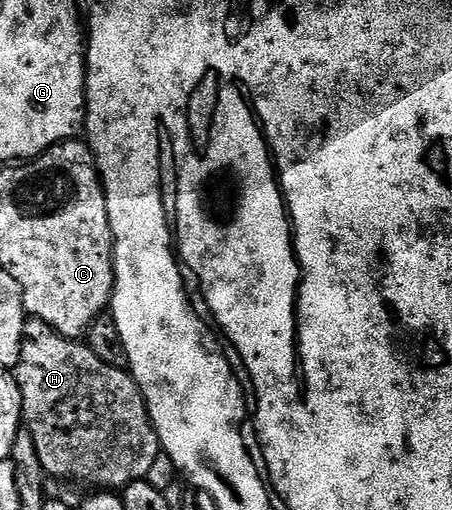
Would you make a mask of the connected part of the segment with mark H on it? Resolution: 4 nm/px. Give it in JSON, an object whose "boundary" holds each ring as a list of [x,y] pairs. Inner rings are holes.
{"boundary":[[[30,318],[22,333],[22,360],[16,367],[16,377],[22,393],[24,428],[32,436],[32,444],[36,444],[36,456],[40,456],[42,469],[51,479],[53,479],[52,477],[71,478],[74,482],[87,482],[88,485],[94,486],[90,488],[125,488],[129,482],[141,482],[145,479],[148,468],[152,468],[156,456],[160,453],[160,443],[158,434],[154,431],[146,402],[142,399],[140,388],[134,383],[134,377],[123,367],[104,364],[100,360],[100,356],[96,356],[96,352],[90,350],[89,345],[78,340],[65,338],[64,335],[55,332],[48,324],[41,322],[39,318]]]}

